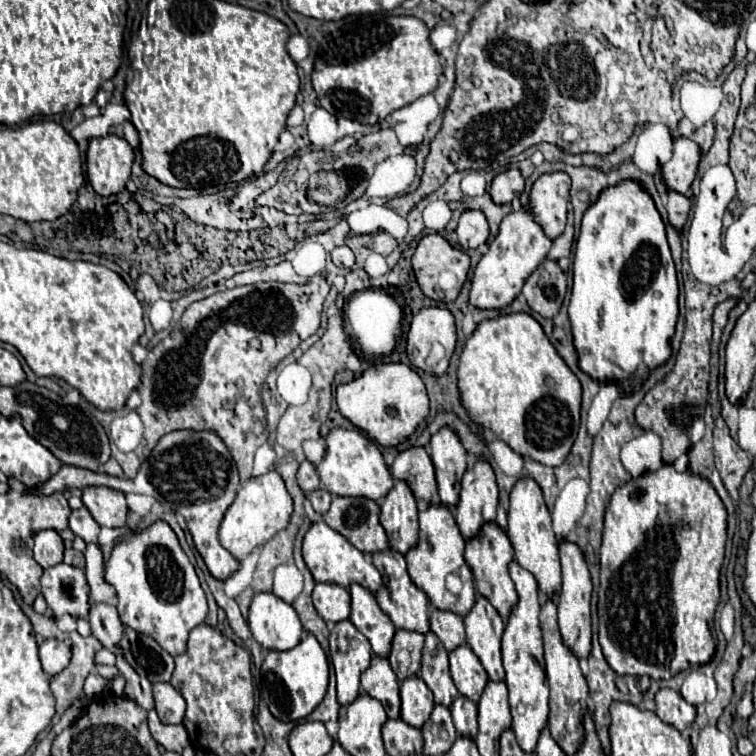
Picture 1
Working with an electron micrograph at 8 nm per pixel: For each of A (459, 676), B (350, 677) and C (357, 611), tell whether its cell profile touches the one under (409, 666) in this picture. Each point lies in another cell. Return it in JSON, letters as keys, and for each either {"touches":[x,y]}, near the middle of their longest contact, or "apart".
{"A":"apart","B":"apart","C":{"touches":[391,642]}}

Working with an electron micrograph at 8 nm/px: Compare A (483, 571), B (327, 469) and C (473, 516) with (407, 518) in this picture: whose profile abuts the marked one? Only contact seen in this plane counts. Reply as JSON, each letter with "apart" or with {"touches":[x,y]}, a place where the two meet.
{"A":"apart","B":{"touches":[388,491]},"C":"apart"}

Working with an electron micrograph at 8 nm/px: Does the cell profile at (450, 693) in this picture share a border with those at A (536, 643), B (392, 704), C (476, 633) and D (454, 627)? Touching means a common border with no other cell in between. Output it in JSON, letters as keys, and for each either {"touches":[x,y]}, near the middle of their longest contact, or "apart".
{"A":"apart","B":"apart","C":"apart","D":{"touches":[439,639]}}

